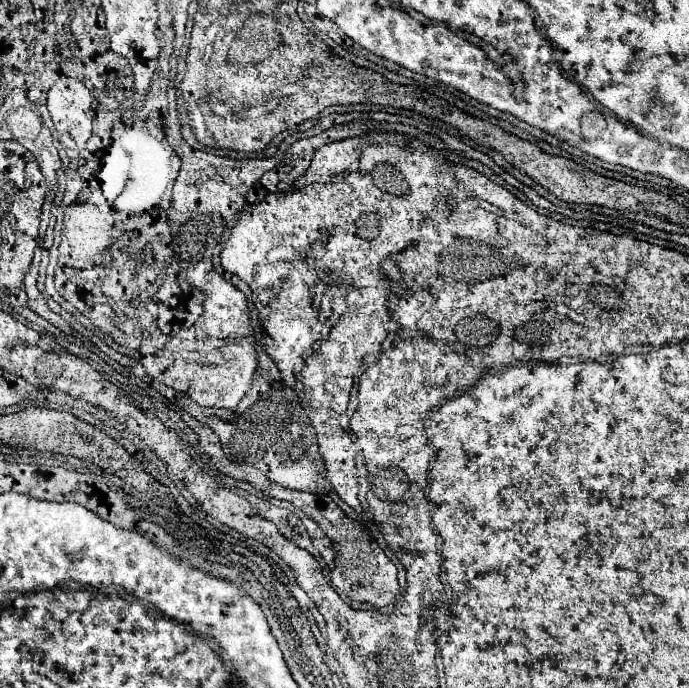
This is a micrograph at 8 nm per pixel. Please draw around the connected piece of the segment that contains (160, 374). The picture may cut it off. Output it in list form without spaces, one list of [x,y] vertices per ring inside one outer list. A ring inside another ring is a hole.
[[[290,137],[284,139],[282,145],[278,147],[278,151],[266,159],[228,159],[228,157],[210,155],[210,153],[198,151],[198,149],[194,149],[194,153],[184,153],[182,155],[184,165],[180,169],[180,177],[174,183],[170,227],[166,227],[168,233],[162,233],[158,237],[156,245],[152,245],[152,249],[164,249],[164,263],[174,263],[172,265],[172,297],[166,297],[166,295],[162,297],[162,275],[160,275],[160,285],[156,285],[156,293],[152,293],[152,297],[148,297],[148,301],[144,301],[144,317],[140,317],[140,337],[132,337],[132,341],[128,341],[128,347],[136,349],[138,353],[140,353],[140,349],[156,349],[156,355],[146,355],[140,359],[142,365],[146,367],[146,371],[150,375],[154,375],[156,379],[160,379],[162,383],[174,387],[176,391],[186,393],[190,399],[194,399],[198,405],[204,405],[204,407],[234,409],[240,403],[240,399],[246,395],[246,391],[252,383],[252,377],[258,369],[254,329],[250,327],[250,309],[248,309],[246,297],[242,291],[238,291],[234,285],[230,285],[222,275],[218,275],[214,271],[212,251],[220,243],[220,237],[224,233],[226,215],[234,215],[240,211],[240,207],[244,207],[248,189],[252,189],[252,185],[268,169],[276,167],[276,163],[282,159],[282,153],[288,143],[290,143]],[[154,359],[162,359],[162,361],[154,365],[152,363]]]

